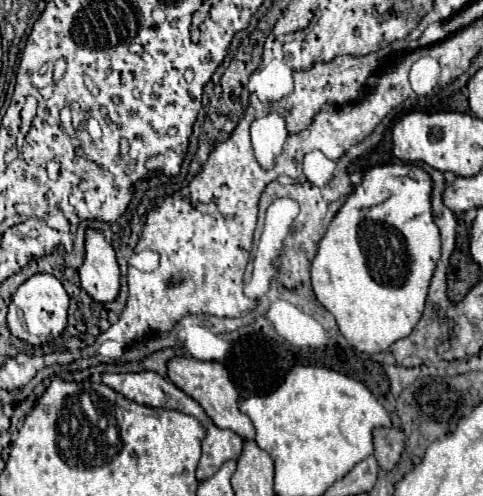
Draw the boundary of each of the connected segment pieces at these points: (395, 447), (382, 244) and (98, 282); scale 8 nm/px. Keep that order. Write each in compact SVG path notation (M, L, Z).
M384 426L384 428L376 428L372 432L374 436L374 456L380 464L380 468L392 470L396 466L396 462L400 460L400 452L404 448L404 432L402 428L396 426Z
M380 164L364 170L362 180L348 194L336 216L326 226L312 260L312 288L318 302L336 318L336 324L350 346L376 354L400 338L406 338L422 316L428 284L440 256L440 232L432 220L430 176L412 164Z
M86 230L86 254L80 266L82 288L96 302L110 302L120 290L120 268L116 252L102 230Z

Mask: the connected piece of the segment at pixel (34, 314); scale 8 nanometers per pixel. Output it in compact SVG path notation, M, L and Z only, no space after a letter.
M34 274L24 284L20 284L18 290L12 294L6 320L14 336L18 336L28 344L40 346L62 334L66 326L66 316L68 316L68 294L62 282L58 278L52 278L52 274Z

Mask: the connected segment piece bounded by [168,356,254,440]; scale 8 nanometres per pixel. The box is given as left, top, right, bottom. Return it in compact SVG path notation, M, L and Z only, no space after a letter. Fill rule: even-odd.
M174 356L168 360L168 378L190 398L194 398L204 412L214 420L218 428L228 428L234 430L238 436L244 440L254 438L254 426L246 414L238 410L238 390L234 388L226 368L220 362L204 362L196 358L184 358L184 356Z

